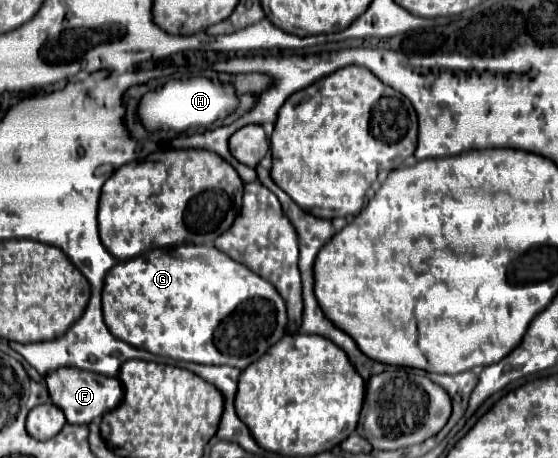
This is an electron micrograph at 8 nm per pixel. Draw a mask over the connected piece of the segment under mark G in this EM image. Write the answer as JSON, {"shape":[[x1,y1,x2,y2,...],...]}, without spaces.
{"shape":[[167,246,131,262,117,262,105,278,103,318,111,334,135,348,197,364,227,364,245,370,287,336,287,304,271,282,215,246]]}

